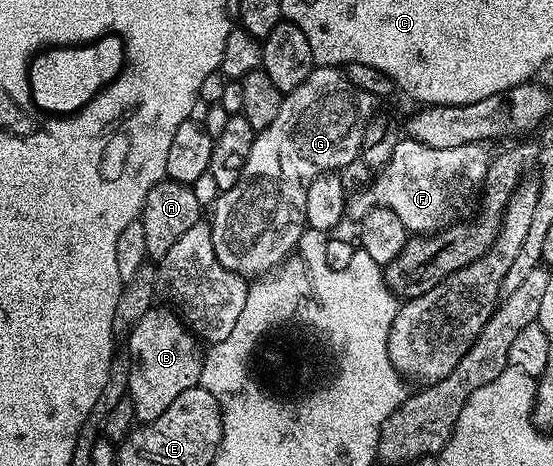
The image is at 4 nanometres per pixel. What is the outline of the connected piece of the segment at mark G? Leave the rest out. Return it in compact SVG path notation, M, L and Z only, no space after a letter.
M316 66L297 90L283 96L277 118L266 128L256 131L253 150L249 150L249 162L245 162L245 170L241 170L237 186L220 192L210 209L213 250L217 262L221 262L225 270L244 278L262 278L276 271L298 248L301 234L308 227L305 198L309 194L309 186L313 186L321 174L339 172L360 159L366 126L377 112L375 104L376 97L353 86L349 77L335 66Z

